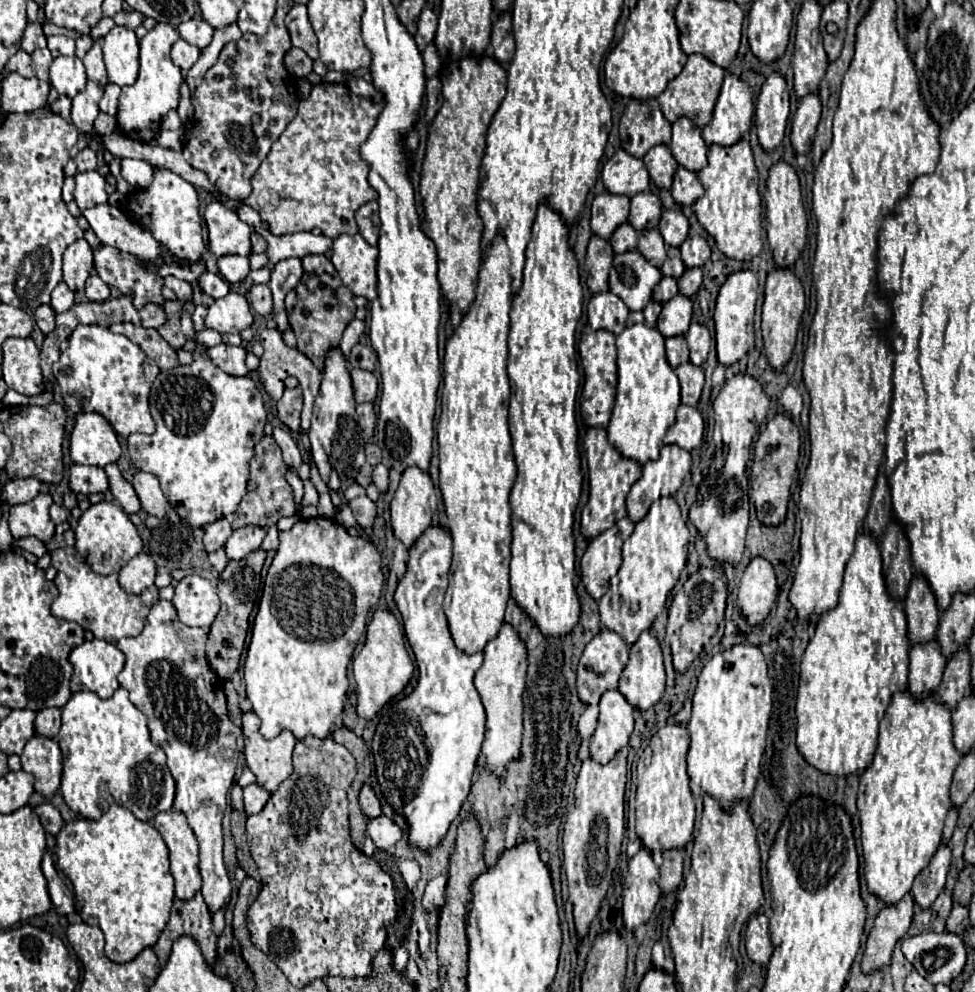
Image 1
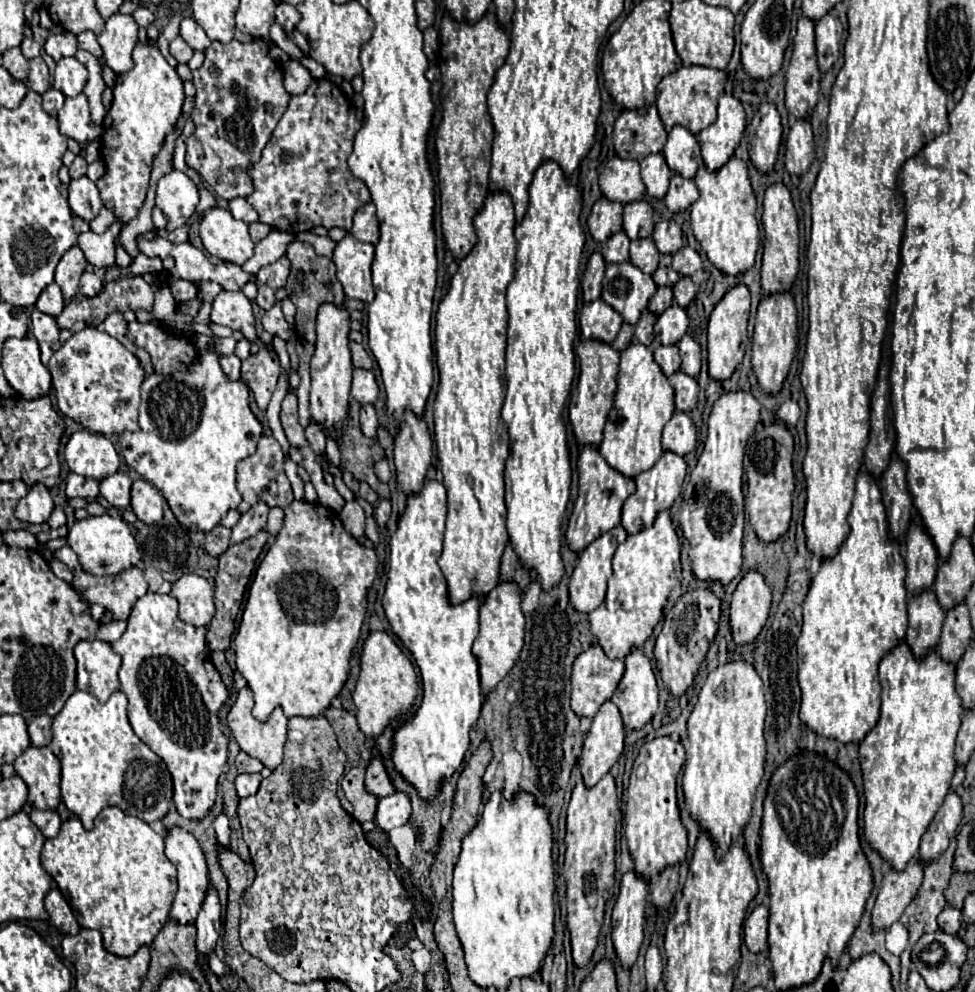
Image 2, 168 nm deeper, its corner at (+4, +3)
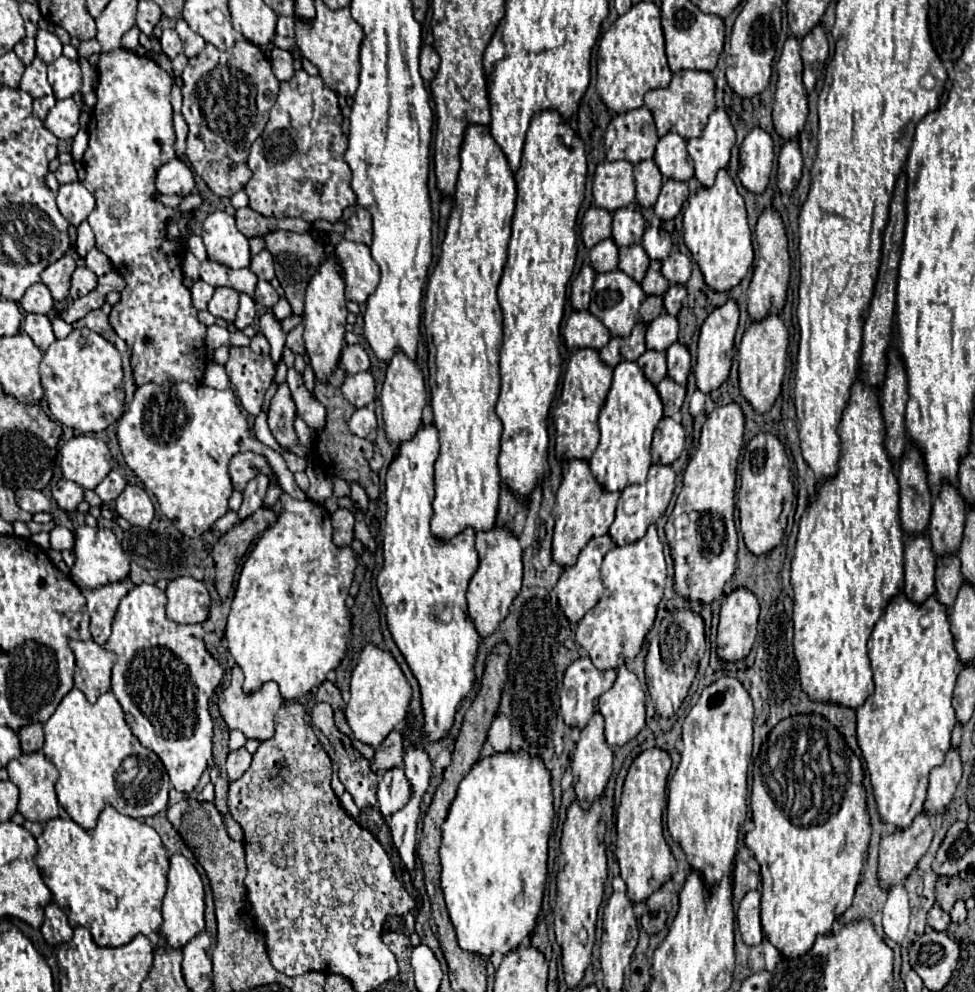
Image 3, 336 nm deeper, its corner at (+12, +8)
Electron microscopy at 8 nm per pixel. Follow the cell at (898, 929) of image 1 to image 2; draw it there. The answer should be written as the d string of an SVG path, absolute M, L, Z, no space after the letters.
M916 860L908 864L904 872L892 872L888 870L884 874L880 894L876 898L876 906L872 910L872 930L888 930L896 920L900 920L904 908L912 902L916 896L920 884L922 884L924 870Z

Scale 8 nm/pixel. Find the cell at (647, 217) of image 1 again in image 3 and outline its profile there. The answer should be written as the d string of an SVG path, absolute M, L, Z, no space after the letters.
M624 207L614 213L614 225L612 225L612 239L618 247L630 247L638 245L644 235L646 221L634 207Z

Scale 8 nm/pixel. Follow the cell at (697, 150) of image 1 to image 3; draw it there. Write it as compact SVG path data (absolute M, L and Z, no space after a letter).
M668 133L658 141L654 161L666 179L690 181L694 177L694 165L686 151L686 141L676 133Z

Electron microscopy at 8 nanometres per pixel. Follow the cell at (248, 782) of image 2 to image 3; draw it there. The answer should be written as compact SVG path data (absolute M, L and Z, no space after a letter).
M240 747L238 751L230 751L228 761L226 761L226 771L228 771L230 781L244 775L244 771L250 767L250 761L252 761L252 755L246 751L246 747Z

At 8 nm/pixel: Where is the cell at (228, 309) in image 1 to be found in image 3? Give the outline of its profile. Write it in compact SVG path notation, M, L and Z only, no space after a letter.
M216 287L214 295L208 303L208 311L214 317L234 321L236 311L238 311L238 291L232 289L232 287Z

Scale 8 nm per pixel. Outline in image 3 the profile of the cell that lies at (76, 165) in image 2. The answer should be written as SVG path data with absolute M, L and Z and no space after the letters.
M62 163L58 169L56 169L56 179L60 185L66 185L66 183L74 183L76 181L76 169L72 163Z

